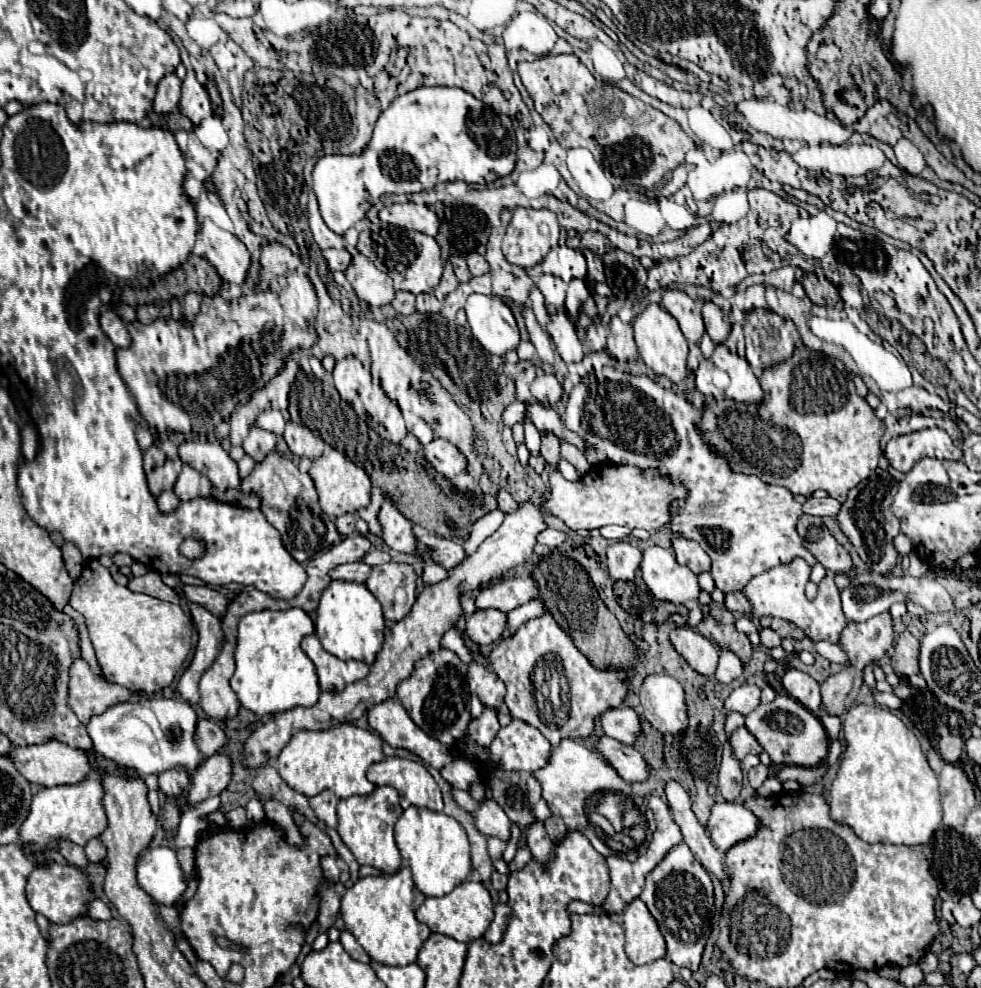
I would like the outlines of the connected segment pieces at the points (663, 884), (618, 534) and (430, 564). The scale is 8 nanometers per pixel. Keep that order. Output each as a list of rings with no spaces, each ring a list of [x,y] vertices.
[[[681,843],[675,845],[663,861],[645,877],[645,889],[639,895],[645,901],[647,909],[655,917],[665,941],[667,941],[667,957],[677,967],[687,967],[689,971],[697,971],[703,955],[703,947],[709,939],[709,911],[715,903],[713,883],[705,867],[693,857],[691,849]]]
[[[607,525],[607,527],[601,527],[599,529],[601,535],[605,539],[611,539],[611,541],[617,541],[617,539],[625,539],[629,535],[629,531],[625,527],[617,527],[617,525]]]
[[[427,559],[425,561],[425,567],[423,567],[423,573],[421,573],[421,579],[423,579],[423,585],[433,585],[433,583],[439,583],[447,577],[447,571],[439,565],[435,565],[435,561]]]

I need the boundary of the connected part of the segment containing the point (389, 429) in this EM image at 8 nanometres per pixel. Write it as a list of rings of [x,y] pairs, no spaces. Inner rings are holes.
[[[345,357],[341,361],[335,363],[335,369],[333,369],[333,383],[335,383],[335,389],[339,391],[341,397],[350,397],[348,404],[354,409],[356,414],[365,419],[367,425],[377,431],[383,439],[387,441],[393,441],[393,443],[401,443],[401,439],[405,437],[405,423],[403,423],[403,415],[399,411],[399,407],[387,399],[387,395],[373,387],[373,381],[371,381],[371,375],[369,371],[361,365],[359,359],[355,357]]]

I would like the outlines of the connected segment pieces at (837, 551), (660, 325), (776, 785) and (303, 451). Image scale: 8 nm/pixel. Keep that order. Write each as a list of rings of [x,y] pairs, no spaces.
[[[801,515],[797,525],[799,535],[803,537],[805,547],[813,553],[813,557],[833,573],[847,573],[853,567],[851,555],[843,545],[835,541],[829,529],[823,525],[821,517]]]
[[[647,305],[641,315],[633,321],[635,343],[639,347],[639,357],[655,375],[665,375],[673,383],[681,383],[687,375],[687,357],[689,353],[688,342],[685,341],[681,329],[677,329],[677,321],[661,309],[661,305]]]
[[[769,777],[769,779],[761,785],[761,789],[757,789],[757,795],[761,795],[761,797],[769,797],[769,795],[779,793],[781,789],[783,789],[783,783],[781,783],[777,777]]]
[[[287,423],[283,439],[287,441],[289,451],[295,457],[309,457],[309,459],[317,459],[323,453],[325,443],[309,429],[305,429],[303,425],[295,425],[295,423]]]

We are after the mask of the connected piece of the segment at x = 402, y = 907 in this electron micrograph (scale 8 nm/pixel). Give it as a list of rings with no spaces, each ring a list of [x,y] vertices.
[[[403,867],[393,875],[369,875],[353,883],[341,899],[341,915],[345,927],[363,945],[369,957],[385,965],[409,965],[417,961],[417,953],[425,939],[431,935],[429,927],[415,919],[415,909],[423,903],[425,895],[417,891],[411,869]]]

